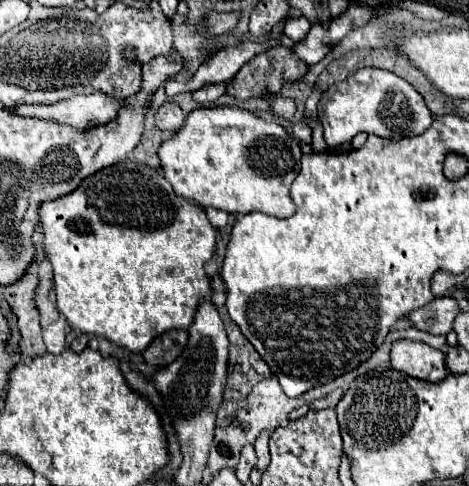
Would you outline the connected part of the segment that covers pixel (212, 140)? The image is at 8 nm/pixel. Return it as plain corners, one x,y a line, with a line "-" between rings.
237,106
197,108
185,118
185,126
159,146
157,156
161,160
163,176
171,182
175,194
199,204
201,208
211,206
229,214
263,212
275,218
287,218
295,212
289,188
299,174
301,148
279,122
265,122

